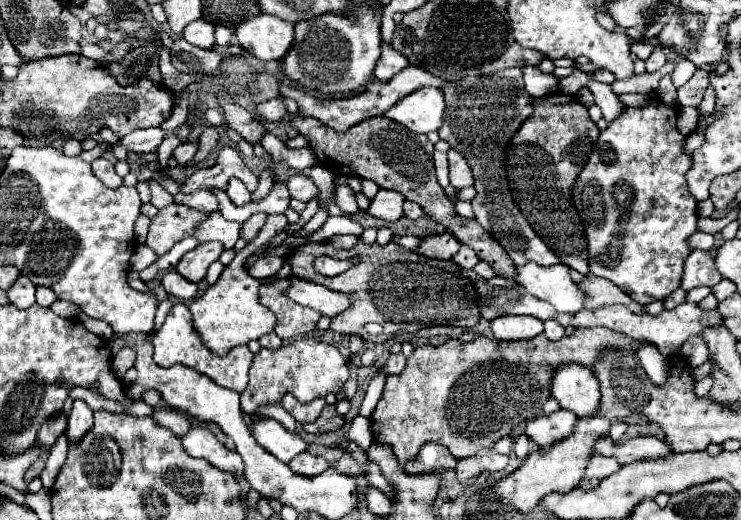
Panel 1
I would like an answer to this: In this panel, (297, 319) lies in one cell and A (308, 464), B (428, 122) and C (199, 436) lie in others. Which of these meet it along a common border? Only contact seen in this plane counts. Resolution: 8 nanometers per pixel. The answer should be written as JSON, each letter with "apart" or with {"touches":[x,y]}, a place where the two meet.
{"A":"apart","B":"apart","C":"apart"}

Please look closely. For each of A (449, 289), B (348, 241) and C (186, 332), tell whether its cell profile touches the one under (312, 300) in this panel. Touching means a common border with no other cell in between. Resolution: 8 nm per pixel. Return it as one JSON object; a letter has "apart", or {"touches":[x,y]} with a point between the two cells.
{"A":{"touches":[330,290]},"B":"apart","C":"apart"}

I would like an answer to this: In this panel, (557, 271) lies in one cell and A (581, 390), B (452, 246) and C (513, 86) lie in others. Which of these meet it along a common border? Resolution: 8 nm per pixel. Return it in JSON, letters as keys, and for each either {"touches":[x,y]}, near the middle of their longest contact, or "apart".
{"A":"apart","B":"apart","C":{"touches":[538,264]}}

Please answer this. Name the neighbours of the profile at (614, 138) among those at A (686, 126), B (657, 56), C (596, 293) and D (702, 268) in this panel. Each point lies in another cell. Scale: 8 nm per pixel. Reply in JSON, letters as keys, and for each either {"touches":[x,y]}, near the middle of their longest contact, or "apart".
{"A":{"touches":[677,126]},"B":"apart","C":{"touches":[619,287]},"D":{"touches":[682,268]}}

